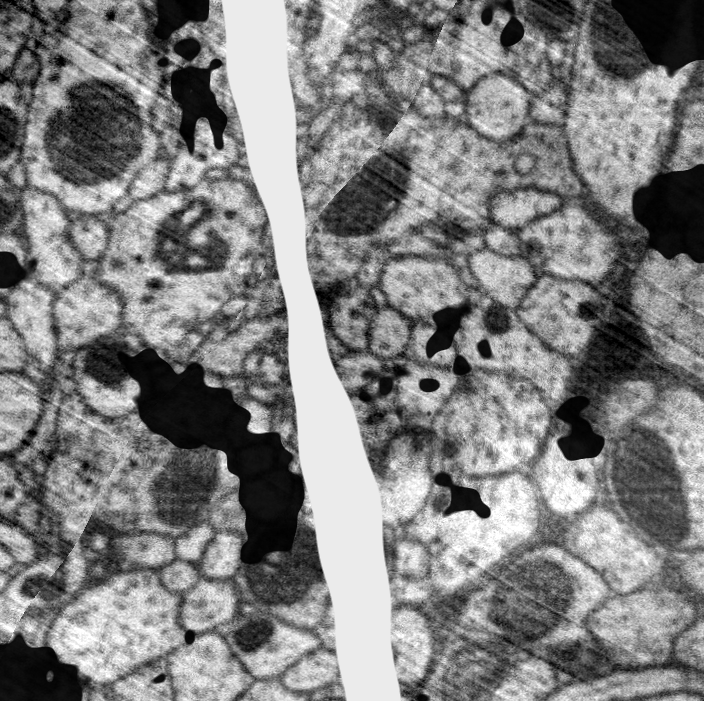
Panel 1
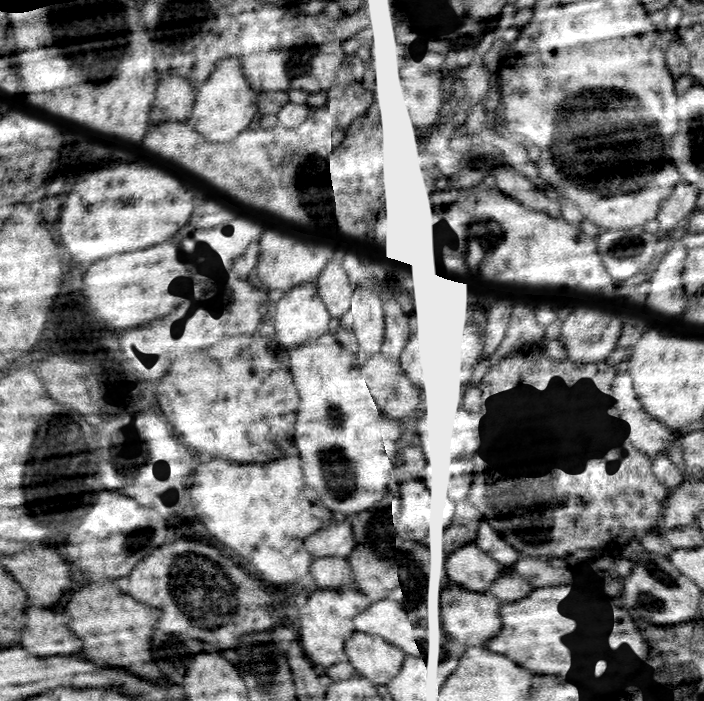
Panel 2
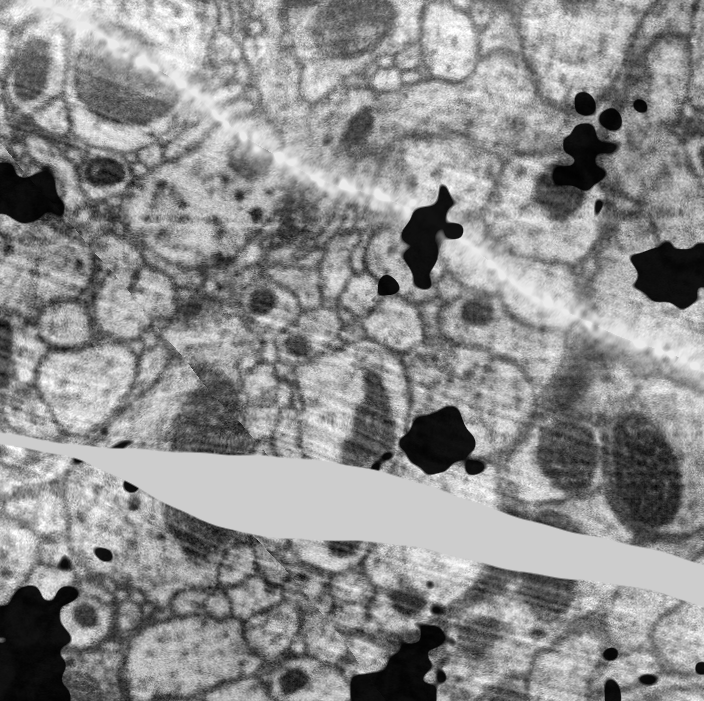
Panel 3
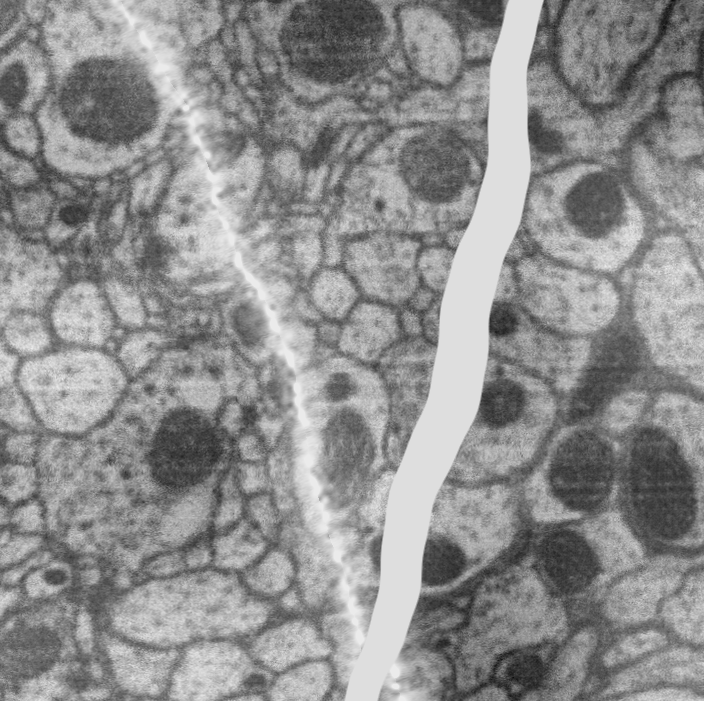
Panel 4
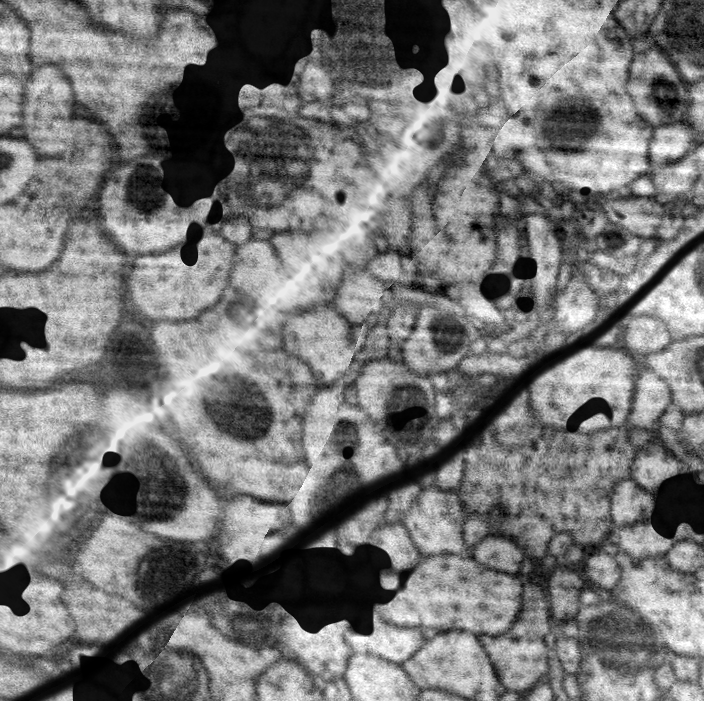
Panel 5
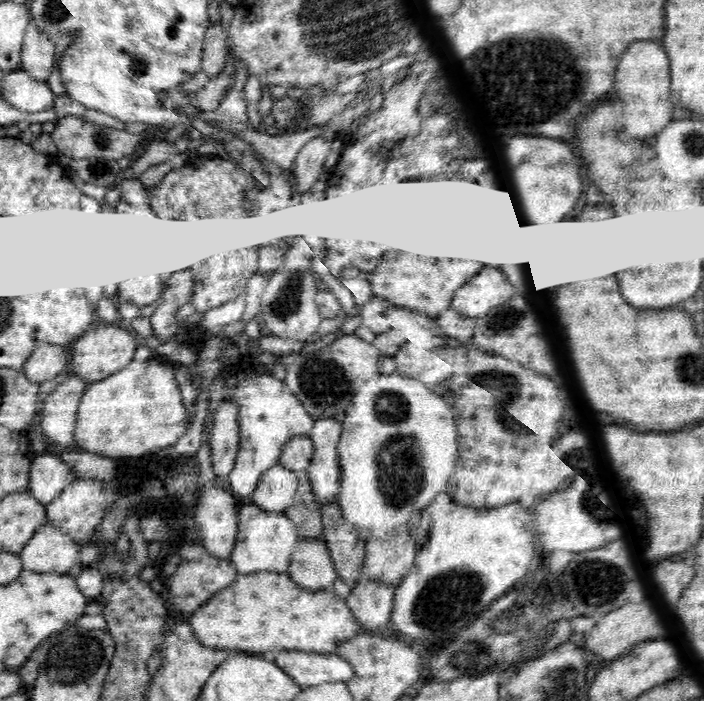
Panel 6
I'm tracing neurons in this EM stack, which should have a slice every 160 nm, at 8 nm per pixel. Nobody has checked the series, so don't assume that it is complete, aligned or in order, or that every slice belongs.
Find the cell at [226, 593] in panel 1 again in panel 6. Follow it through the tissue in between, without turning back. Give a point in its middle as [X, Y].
[311, 565]

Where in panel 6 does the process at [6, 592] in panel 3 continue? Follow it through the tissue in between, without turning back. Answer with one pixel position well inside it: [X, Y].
[12, 521]

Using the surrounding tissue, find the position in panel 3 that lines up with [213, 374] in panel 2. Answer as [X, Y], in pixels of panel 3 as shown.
[478, 384]

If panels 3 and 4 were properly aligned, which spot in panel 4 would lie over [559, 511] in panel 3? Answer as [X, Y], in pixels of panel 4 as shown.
[571, 533]

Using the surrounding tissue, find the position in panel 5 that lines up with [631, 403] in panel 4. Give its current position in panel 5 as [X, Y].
[116, 401]

